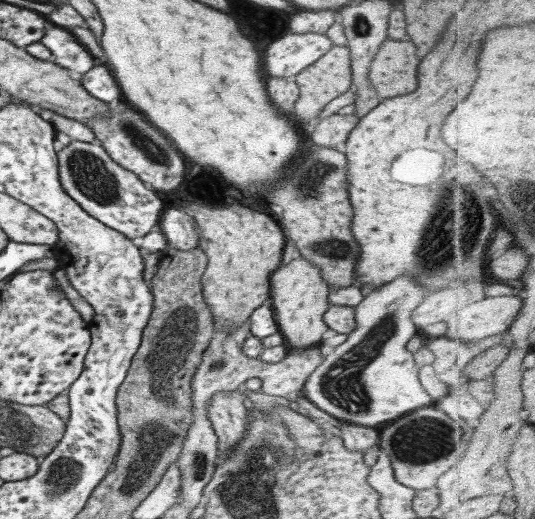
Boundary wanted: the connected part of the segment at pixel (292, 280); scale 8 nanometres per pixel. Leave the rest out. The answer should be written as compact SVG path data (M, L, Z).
M298 256L287 265L278 266L269 280L275 320L290 351L320 345L322 335L329 329L323 315L330 306L328 296L331 288L321 271L312 262Z

